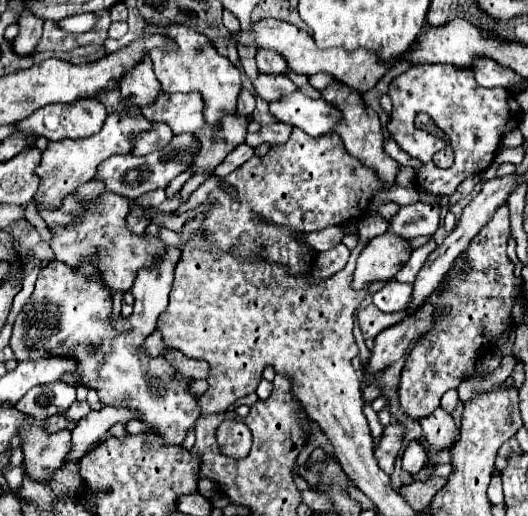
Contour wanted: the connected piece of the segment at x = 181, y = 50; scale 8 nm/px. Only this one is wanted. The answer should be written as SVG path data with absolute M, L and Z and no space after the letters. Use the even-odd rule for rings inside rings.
M146 24L144 34L162 34L164 38L170 38L176 46L176 54L168 54L164 50L150 50L148 56L152 58L154 72L158 82L168 94L176 92L200 92L204 102L206 102L206 122L212 126L218 126L220 118L226 114L236 112L236 98L240 92L240 72L238 68L228 62L228 58L220 56L214 48L214 44L200 32L190 30L188 26L156 26L156 24Z

